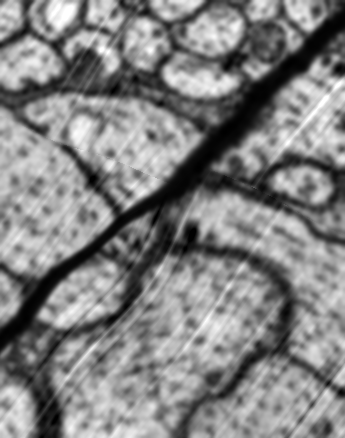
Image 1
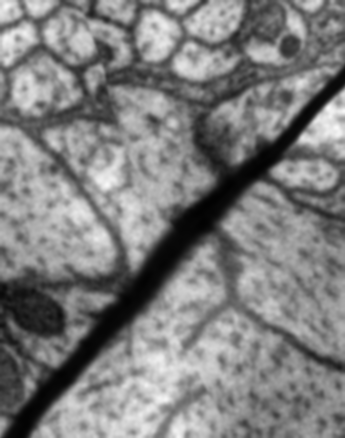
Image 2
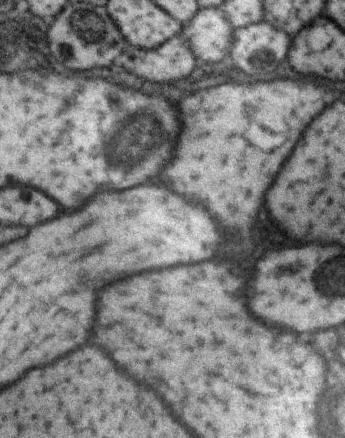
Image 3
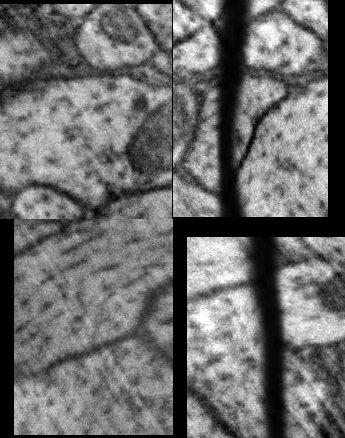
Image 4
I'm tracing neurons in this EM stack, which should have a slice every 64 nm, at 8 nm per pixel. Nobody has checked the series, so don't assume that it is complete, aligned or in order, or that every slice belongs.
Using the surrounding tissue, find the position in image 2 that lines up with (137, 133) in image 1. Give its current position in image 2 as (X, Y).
(151, 124)

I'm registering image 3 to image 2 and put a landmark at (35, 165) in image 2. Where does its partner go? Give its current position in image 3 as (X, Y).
(334, 128)

